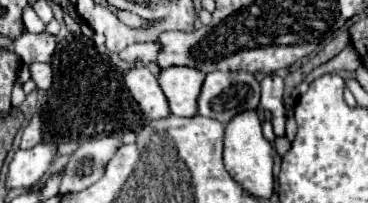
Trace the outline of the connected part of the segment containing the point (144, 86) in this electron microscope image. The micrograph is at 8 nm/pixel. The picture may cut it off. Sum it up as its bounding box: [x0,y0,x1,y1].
[126,67,170,119]

